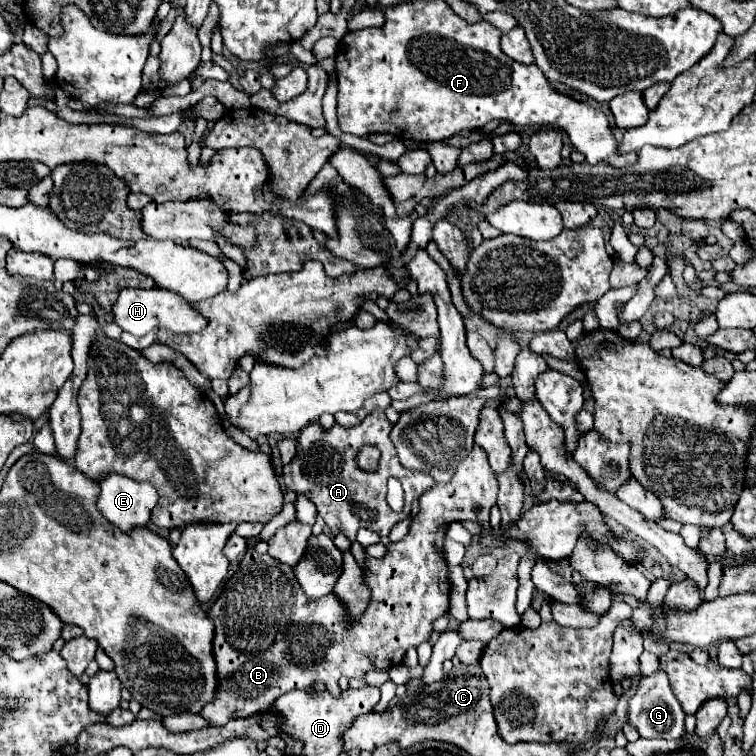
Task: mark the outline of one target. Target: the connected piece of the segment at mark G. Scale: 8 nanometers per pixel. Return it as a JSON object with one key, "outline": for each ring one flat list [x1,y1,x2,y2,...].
{"outline":[[657,671,651,677,641,677,637,691,629,701,629,723,637,727,639,735,645,739,679,739,685,733,683,719,685,713,675,695,671,693,667,675,663,671]]}

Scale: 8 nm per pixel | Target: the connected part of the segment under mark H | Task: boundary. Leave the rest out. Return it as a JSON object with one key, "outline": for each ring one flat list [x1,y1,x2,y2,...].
{"outline":[[153,287,153,289,123,289,117,297,117,301,113,303,111,307,111,313,113,313,113,319,115,323,135,335,135,337,143,337,147,335,149,331,153,329,169,329,173,333,195,333,199,329,205,329,207,325,207,319,201,317,187,301,183,301,183,297,179,297,177,293,171,293,167,289,159,289,159,287]]}

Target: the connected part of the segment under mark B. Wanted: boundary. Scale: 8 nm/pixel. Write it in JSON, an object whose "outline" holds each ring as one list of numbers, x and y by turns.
{"outline":[[475,445,447,485,435,485,419,497,421,509,409,533,399,543,391,543,383,559,367,555,369,573,365,577,371,587,371,603,359,623,349,629,345,629,343,605,335,601,333,593,321,601,303,597,289,565,249,549,207,613,215,623,217,691,215,699,203,707,201,717,211,725,225,725,229,719,267,711,283,693,309,689,313,681,325,683,327,691,339,697,339,677,363,679,373,669,399,665,405,651,427,641,433,621,449,611,449,579,443,557,447,525,469,517,489,531,489,511,495,501,495,473,487,465,483,449]]}

